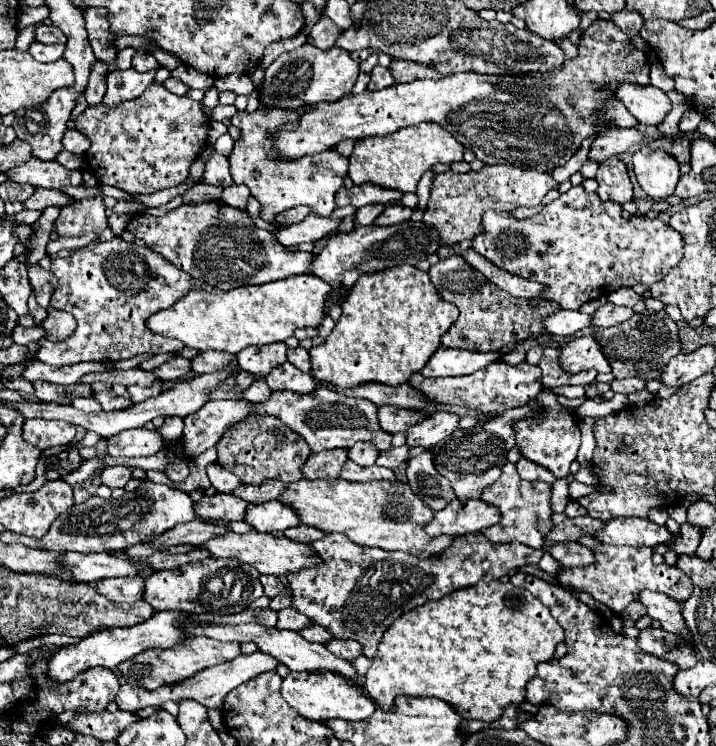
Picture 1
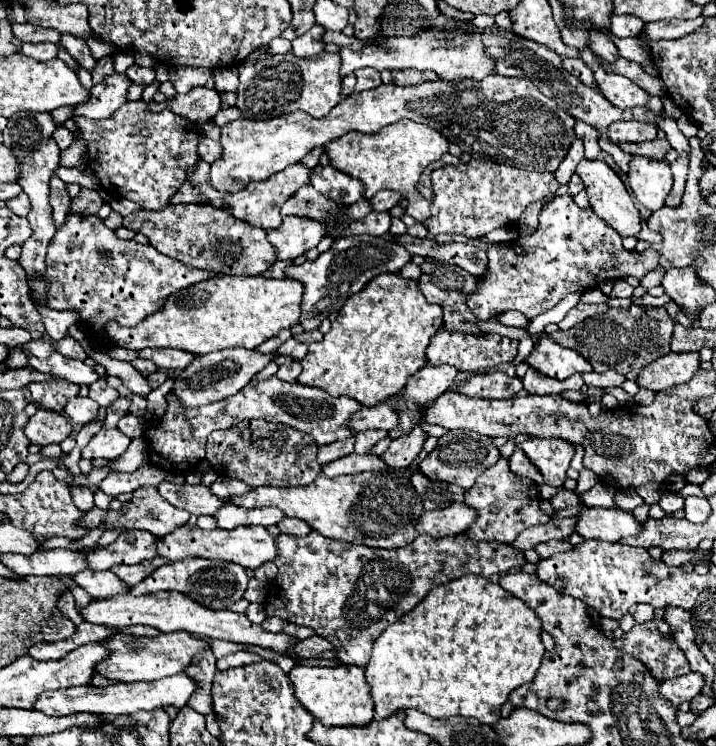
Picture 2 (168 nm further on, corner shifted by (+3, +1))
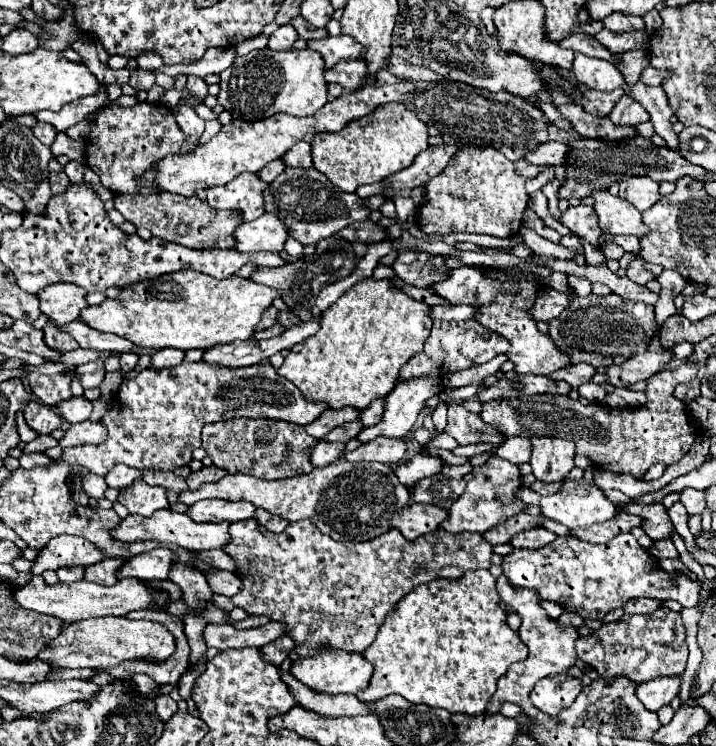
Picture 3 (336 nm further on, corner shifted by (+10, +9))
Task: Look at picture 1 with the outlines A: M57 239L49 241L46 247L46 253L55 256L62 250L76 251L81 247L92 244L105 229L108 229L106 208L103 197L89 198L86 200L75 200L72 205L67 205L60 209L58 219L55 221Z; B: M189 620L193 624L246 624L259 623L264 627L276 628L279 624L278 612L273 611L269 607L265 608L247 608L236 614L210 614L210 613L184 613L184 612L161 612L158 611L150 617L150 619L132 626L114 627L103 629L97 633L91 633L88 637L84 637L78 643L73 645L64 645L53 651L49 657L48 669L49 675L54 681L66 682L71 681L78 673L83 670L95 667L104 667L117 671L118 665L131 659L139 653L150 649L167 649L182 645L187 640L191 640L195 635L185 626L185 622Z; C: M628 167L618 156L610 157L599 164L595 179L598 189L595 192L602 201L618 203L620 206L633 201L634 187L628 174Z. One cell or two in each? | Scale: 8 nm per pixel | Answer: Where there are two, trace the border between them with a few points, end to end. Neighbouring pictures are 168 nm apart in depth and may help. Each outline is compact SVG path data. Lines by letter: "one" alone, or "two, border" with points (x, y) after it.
A: two, border (99, 234), (97, 232), (87, 232), (79, 236), (59, 237)
B: one
C: one

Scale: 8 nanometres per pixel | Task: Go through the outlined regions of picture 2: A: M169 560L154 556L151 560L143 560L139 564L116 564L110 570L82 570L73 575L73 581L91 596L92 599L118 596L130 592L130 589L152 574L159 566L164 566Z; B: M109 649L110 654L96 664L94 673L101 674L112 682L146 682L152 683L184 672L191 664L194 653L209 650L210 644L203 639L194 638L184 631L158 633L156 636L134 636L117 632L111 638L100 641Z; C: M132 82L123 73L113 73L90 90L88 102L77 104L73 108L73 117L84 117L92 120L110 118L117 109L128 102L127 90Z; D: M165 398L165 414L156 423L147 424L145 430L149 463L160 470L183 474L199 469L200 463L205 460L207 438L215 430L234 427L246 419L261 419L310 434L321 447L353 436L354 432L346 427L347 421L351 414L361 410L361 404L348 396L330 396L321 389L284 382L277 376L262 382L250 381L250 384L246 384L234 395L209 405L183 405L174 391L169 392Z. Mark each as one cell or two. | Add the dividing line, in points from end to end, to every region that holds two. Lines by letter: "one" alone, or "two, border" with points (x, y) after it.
A: two, border (111, 569), (119, 579), (129, 589)
B: one
C: one
D: one

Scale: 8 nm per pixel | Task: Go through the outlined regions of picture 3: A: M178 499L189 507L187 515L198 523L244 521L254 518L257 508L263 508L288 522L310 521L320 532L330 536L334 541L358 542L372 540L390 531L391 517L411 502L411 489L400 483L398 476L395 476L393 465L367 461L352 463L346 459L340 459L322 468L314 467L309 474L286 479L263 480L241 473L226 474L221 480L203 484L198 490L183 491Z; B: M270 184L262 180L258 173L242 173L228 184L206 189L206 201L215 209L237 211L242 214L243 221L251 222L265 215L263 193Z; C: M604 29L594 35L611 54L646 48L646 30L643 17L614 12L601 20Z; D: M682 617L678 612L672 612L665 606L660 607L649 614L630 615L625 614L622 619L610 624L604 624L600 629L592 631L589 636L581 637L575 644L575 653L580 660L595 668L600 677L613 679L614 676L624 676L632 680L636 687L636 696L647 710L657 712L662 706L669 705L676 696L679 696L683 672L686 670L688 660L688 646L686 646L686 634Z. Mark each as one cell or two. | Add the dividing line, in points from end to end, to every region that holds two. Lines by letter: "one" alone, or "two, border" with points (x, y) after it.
A: two, border (188, 506), (204, 498), (221, 498), (228, 500), (245, 499), (257, 507)
B: one
C: two, border (605, 28), (615, 32), (643, 30)
D: two, border (679, 675), (660, 676), (637, 684)

